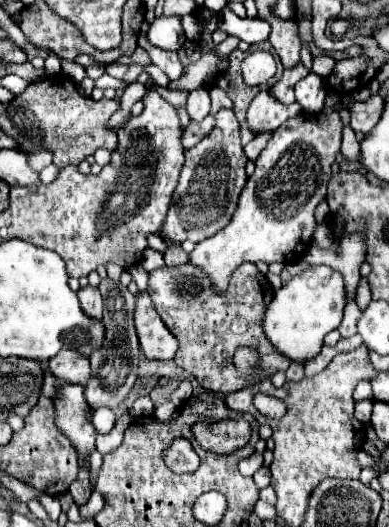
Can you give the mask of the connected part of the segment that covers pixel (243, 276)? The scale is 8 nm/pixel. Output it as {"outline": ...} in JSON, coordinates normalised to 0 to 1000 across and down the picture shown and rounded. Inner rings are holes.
{"outline":[[[494,499],[447,510],[416,507],[391,514],[380,529],[380,560],[411,605],[463,651],[452,689],[473,704],[494,708],[519,738],[566,750],[591,750],[602,742],[627,738],[638,727],[668,727],[674,719],[699,715],[710,704],[740,700],[746,689],[725,681],[725,674],[715,674],[674,636],[674,598],[689,575],[699,571],[704,548],[658,503],[617,503],[591,529],[581,560],[550,560],[540,529],[530,529],[530,522]],[[612,658],[648,658],[663,666],[668,704],[648,712],[617,712],[607,704],[596,677]]]}

